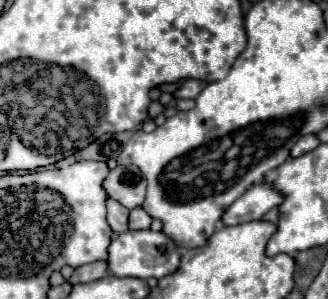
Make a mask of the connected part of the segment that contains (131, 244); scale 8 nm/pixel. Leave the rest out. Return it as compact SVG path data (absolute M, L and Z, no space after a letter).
M152 229L126 231L112 241L108 253L110 253L108 265L110 265L112 275L116 275L116 277L140 277L140 279L156 277L156 279L162 279L162 277L174 273L180 265L178 245L164 231L152 231Z

